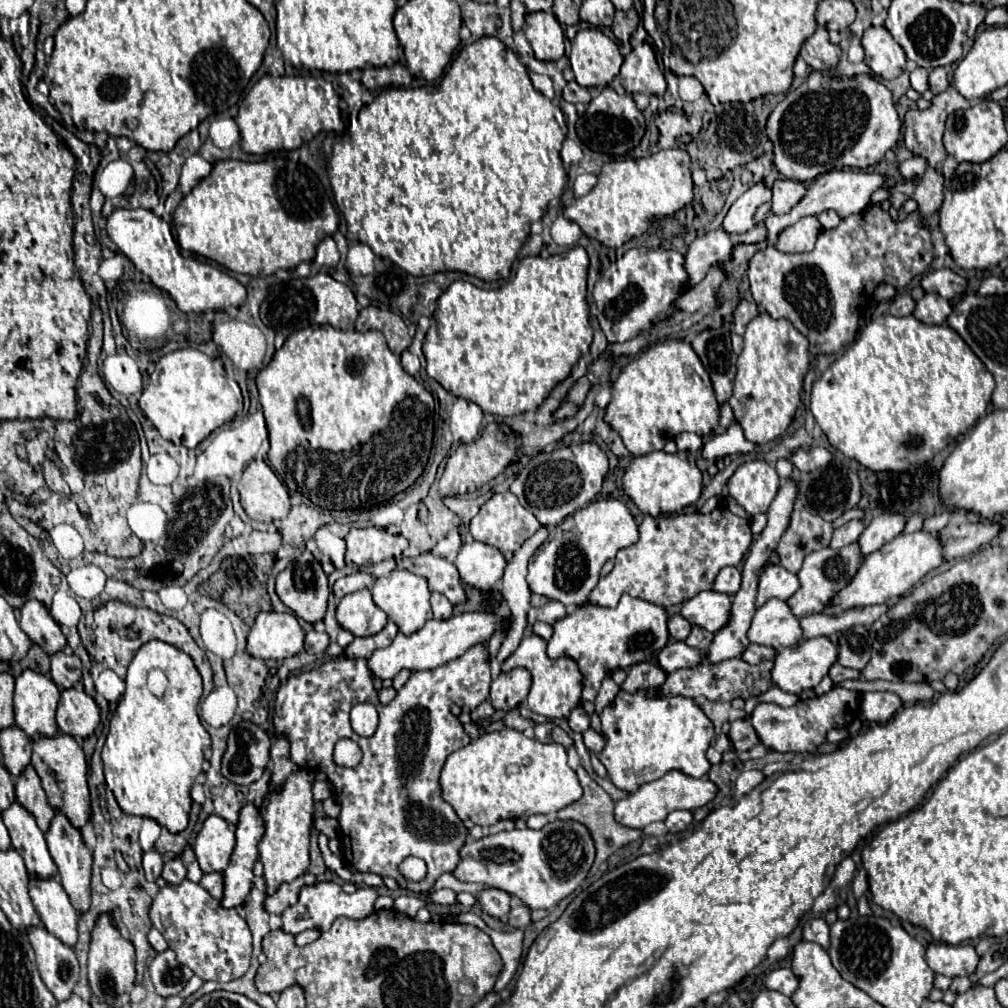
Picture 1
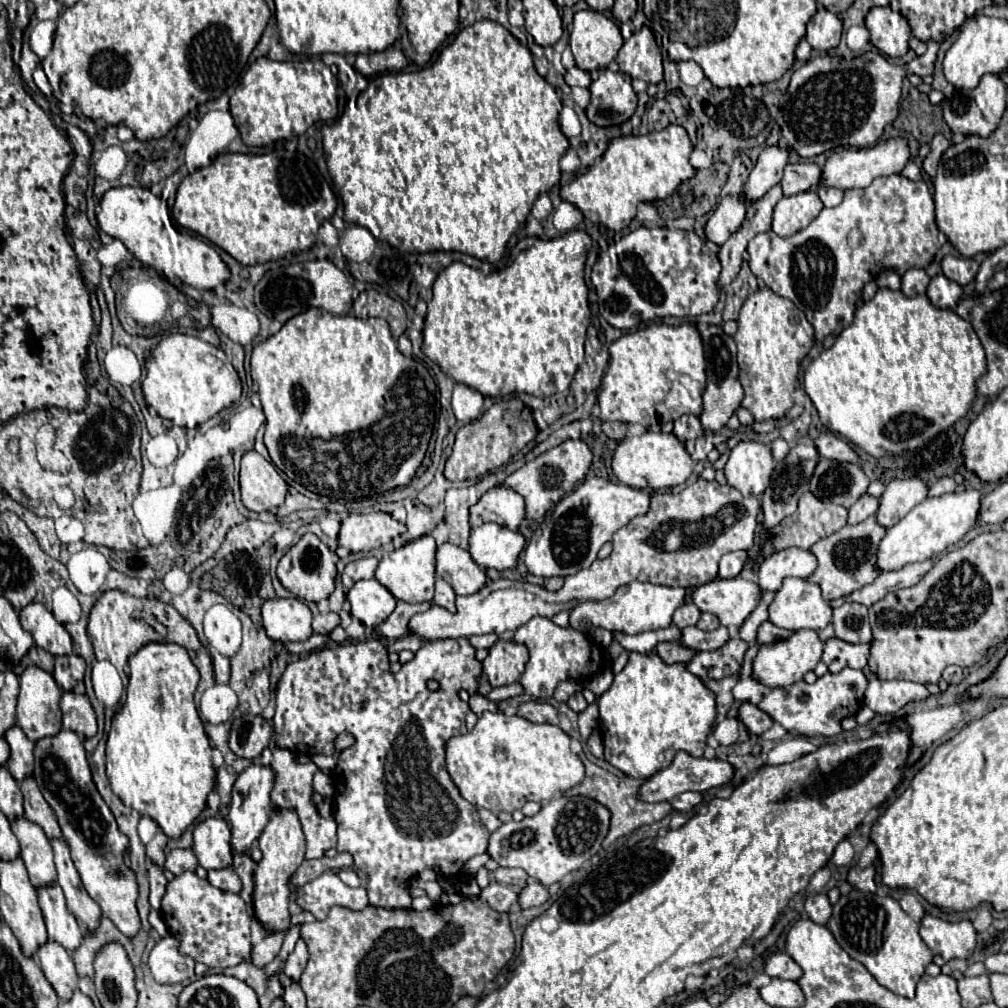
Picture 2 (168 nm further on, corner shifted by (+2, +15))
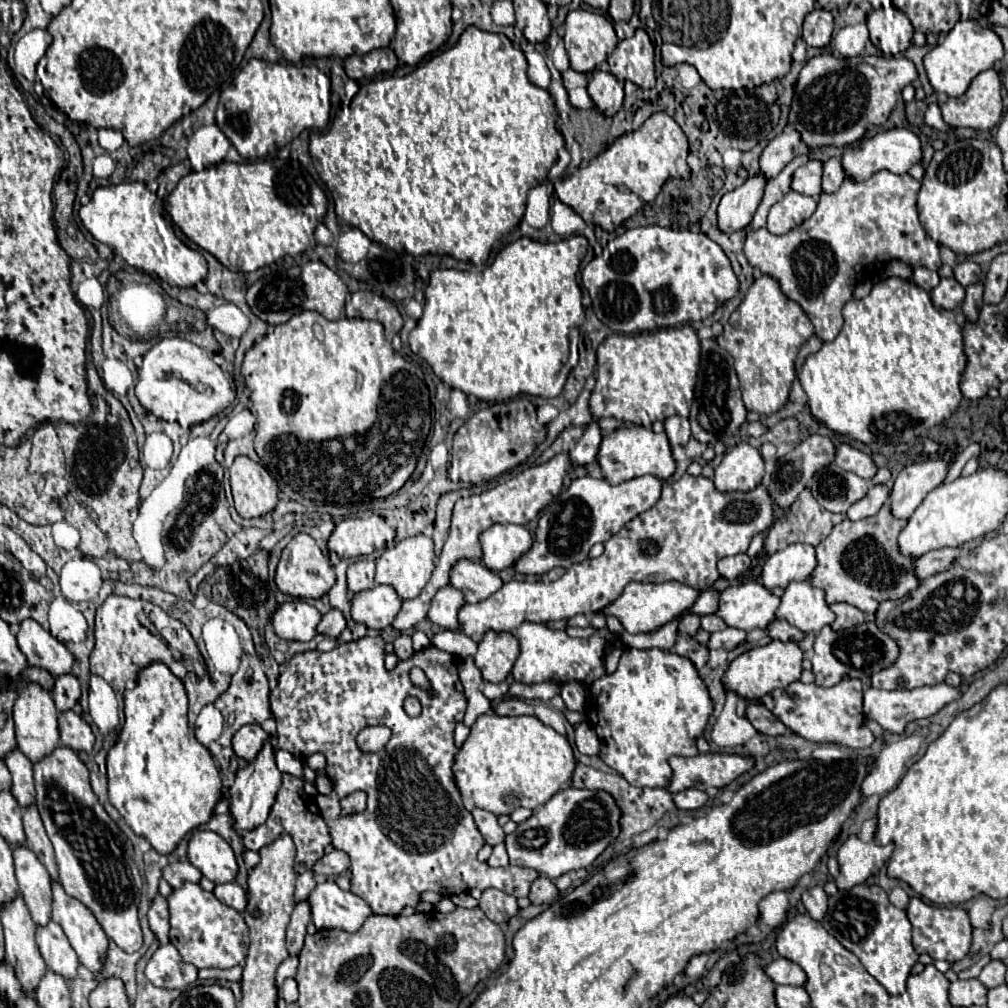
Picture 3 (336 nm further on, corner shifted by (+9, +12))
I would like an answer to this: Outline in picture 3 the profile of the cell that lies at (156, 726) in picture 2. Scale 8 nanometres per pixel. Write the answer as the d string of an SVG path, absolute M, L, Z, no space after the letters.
M162 662L148 664L136 678L136 686L124 692L124 726L116 738L116 744L106 756L108 768L108 798L114 808L124 816L130 828L144 836L154 850L160 854L170 854L178 842L208 822L216 802L222 796L222 778L206 746L198 744L194 732L188 726L188 696L182 680L166 668Z

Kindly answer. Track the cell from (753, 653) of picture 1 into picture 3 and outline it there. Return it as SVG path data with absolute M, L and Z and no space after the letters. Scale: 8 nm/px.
M774 620L768 628L766 628L766 634L772 638L772 640L782 640L782 642L800 642L804 632L800 632L798 628L790 626L786 620Z

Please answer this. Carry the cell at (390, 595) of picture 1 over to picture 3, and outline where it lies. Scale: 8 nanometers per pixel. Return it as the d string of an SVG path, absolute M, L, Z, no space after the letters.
M418 534L402 540L376 560L376 582L392 586L402 600L408 600L416 598L424 590L432 570L434 570L434 544L424 534Z

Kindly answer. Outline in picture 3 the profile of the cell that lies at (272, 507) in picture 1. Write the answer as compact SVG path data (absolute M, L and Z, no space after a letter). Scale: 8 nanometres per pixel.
M238 456L230 466L234 508L242 518L256 518L272 512L278 502L278 484L264 466Z

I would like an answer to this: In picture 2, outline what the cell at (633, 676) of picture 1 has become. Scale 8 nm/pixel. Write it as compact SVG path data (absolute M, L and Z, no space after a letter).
M671 641L671 643L659 643L655 647L655 651L659 653L659 657L671 665L671 663L689 663L693 657L695 657L695 649L691 647L685 647L683 643L679 641Z

